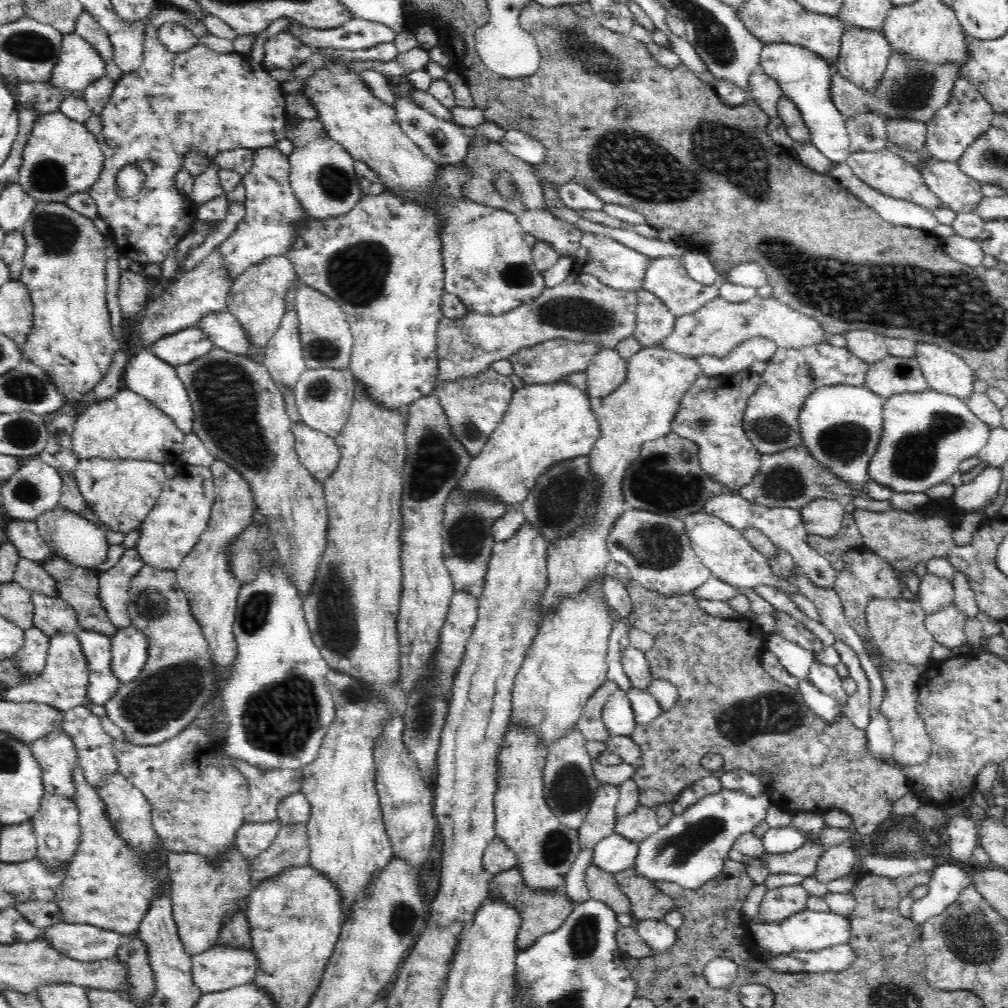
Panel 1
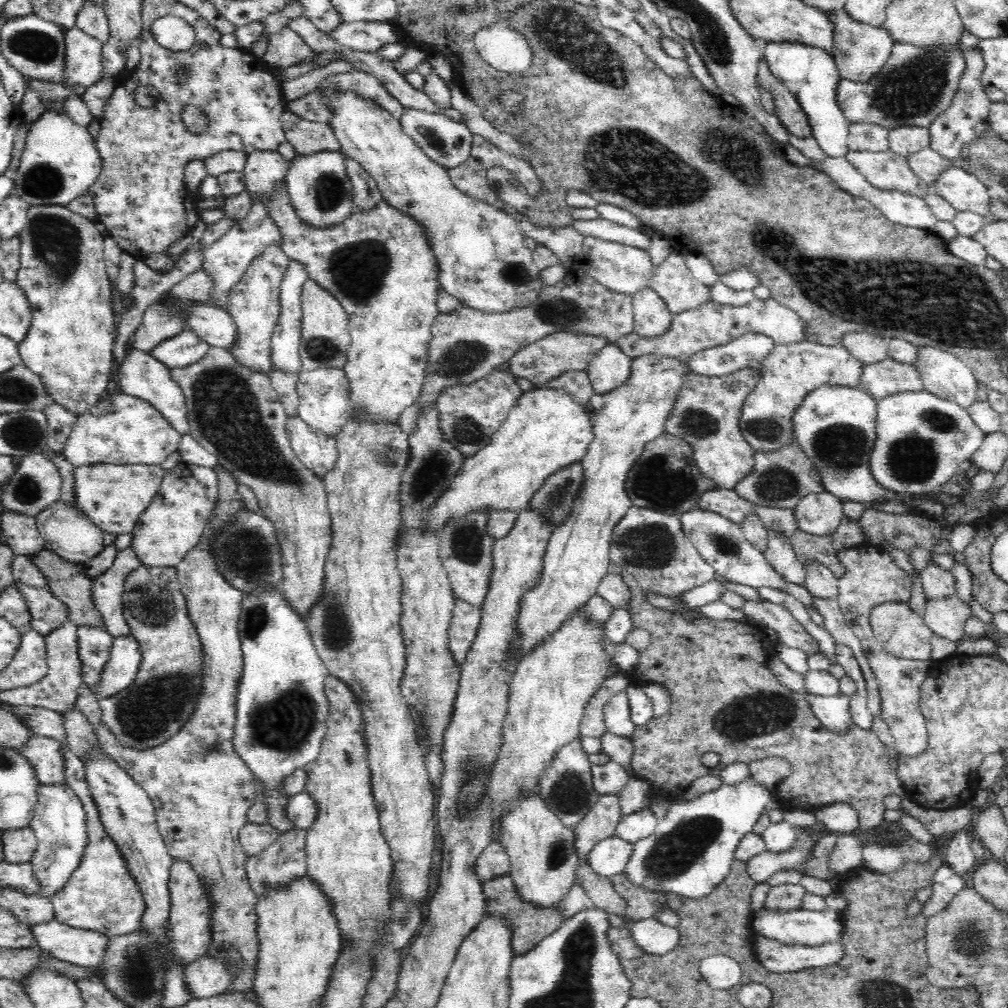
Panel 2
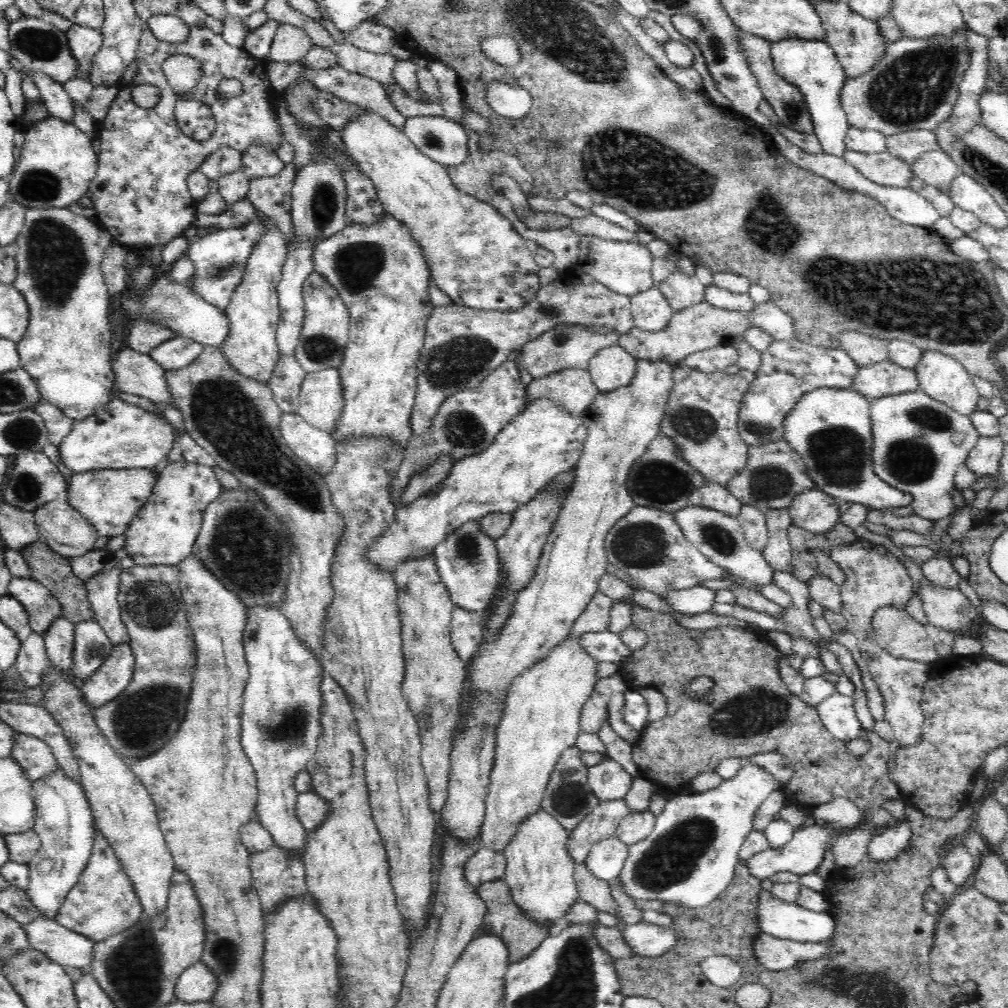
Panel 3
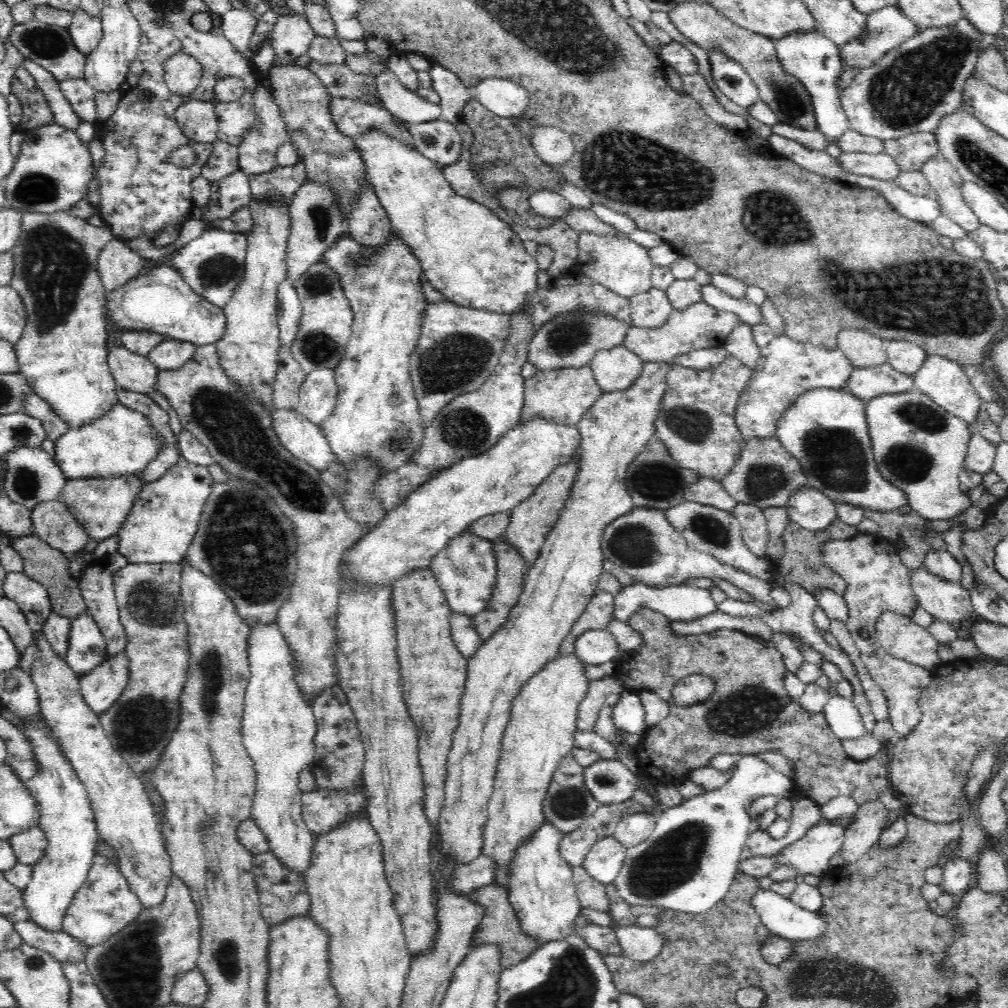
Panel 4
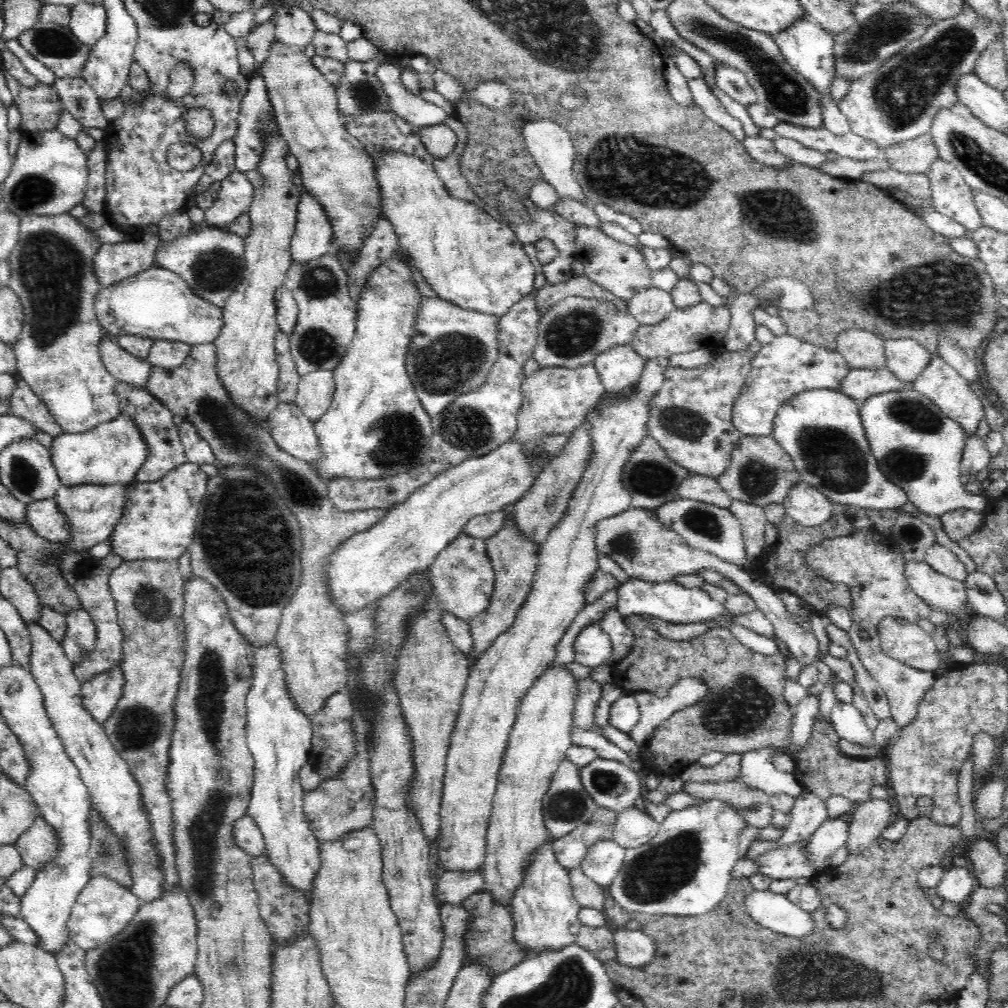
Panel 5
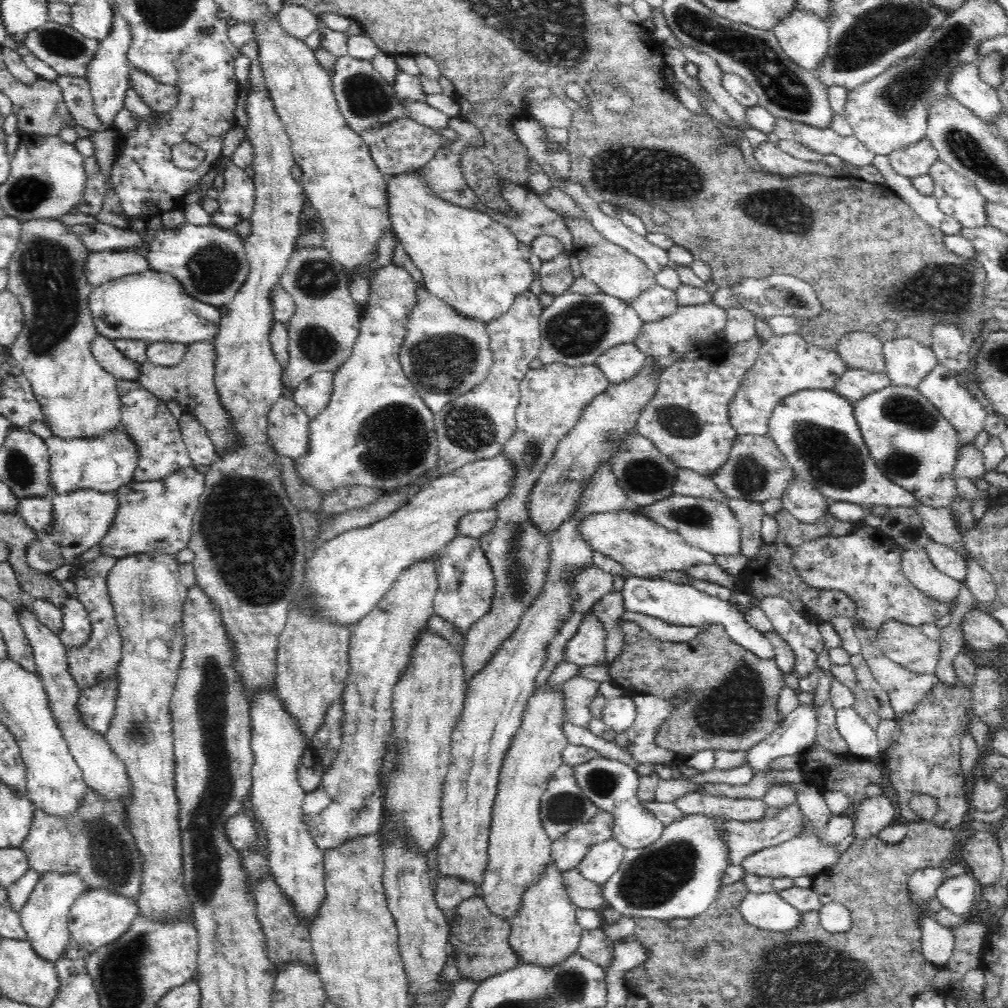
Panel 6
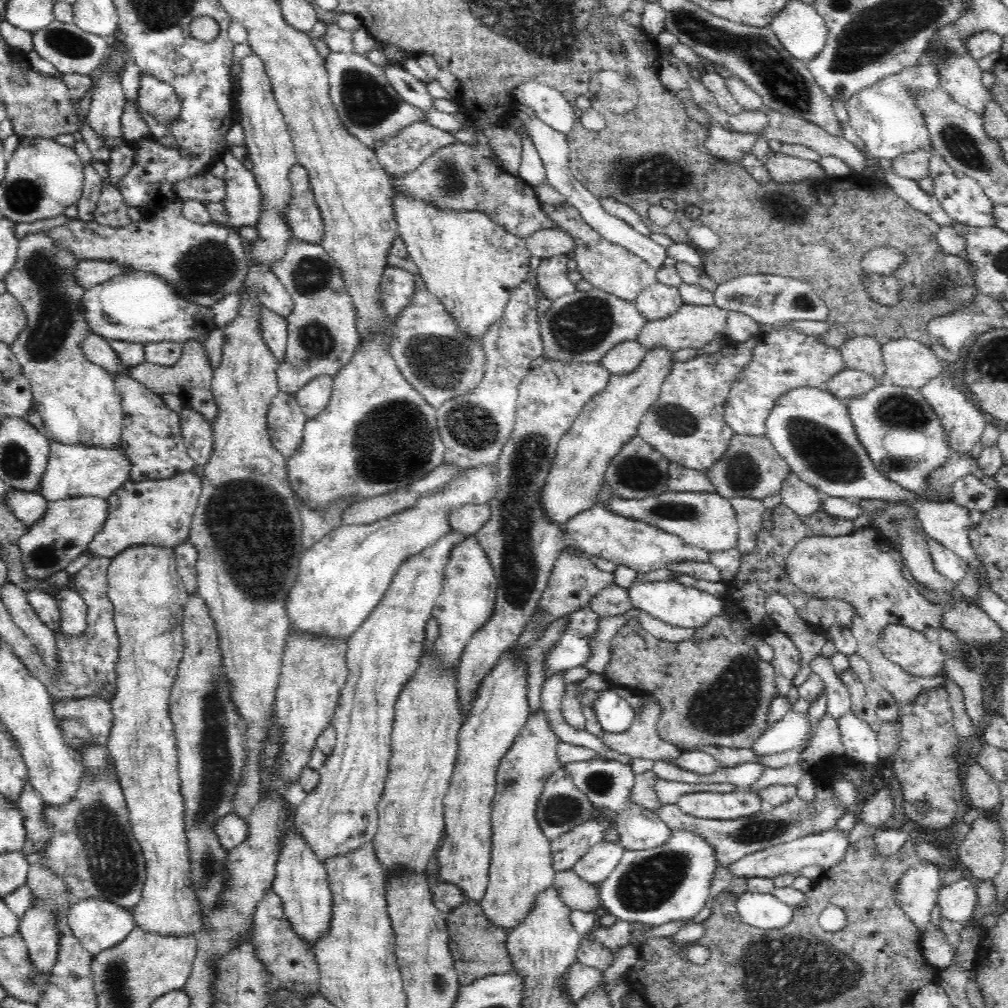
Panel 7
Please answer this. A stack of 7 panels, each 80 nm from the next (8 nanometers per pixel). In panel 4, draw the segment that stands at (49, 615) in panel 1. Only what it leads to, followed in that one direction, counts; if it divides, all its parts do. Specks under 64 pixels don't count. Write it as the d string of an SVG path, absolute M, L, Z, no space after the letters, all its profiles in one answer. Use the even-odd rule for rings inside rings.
M7 572L3 580L3 591L4 597L18 604L30 628L33 631L42 630L45 618L52 612L46 589L24 572Z

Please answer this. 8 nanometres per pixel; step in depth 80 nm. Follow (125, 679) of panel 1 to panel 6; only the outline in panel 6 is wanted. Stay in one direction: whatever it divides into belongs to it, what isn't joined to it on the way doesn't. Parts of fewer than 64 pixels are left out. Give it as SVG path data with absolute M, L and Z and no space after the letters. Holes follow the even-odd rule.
M117 678L80 691L76 712L81 723L96 735L105 737L115 715Z

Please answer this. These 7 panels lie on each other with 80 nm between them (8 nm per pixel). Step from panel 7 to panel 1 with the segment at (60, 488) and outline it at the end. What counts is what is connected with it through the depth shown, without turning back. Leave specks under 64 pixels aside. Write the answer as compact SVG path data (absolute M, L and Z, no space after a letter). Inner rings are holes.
M122 388L111 398L91 403L81 410L73 426L71 449L80 460L143 460L164 464L181 454L185 434L161 410L140 395Z

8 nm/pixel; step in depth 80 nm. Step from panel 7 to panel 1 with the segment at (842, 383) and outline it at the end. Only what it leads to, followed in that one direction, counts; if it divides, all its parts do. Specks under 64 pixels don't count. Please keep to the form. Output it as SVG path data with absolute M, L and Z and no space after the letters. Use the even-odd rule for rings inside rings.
M888 355L868 365L865 388L884 402L896 394L928 390L916 358L896 358Z

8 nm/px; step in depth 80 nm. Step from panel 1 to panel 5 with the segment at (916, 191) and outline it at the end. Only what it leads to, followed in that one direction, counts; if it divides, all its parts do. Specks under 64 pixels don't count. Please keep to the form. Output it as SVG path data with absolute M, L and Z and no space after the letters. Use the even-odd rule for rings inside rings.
M838 157L838 160L826 159L820 166L819 170L824 174L829 174L834 178L839 179L857 179L866 171L877 171L878 169L887 169L889 164L887 160L874 158L874 160L866 160L860 162L859 160L852 160L851 158Z

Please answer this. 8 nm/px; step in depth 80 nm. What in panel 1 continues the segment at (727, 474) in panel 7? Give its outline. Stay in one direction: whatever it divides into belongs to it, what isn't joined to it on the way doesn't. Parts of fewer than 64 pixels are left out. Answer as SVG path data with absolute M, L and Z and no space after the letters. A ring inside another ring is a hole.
M804 445L788 447L786 450L760 454L757 473L736 492L750 502L769 507L788 507L800 510L814 497L837 499L850 495L847 486L839 482L828 469L824 468Z

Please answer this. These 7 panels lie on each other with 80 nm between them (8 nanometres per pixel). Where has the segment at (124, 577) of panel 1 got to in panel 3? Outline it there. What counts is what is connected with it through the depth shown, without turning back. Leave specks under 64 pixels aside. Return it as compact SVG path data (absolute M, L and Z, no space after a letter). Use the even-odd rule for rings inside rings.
M120 549L109 553L100 570L84 580L93 618L100 623L113 648L129 642L127 628L121 619L117 592L119 574L134 565L135 562Z

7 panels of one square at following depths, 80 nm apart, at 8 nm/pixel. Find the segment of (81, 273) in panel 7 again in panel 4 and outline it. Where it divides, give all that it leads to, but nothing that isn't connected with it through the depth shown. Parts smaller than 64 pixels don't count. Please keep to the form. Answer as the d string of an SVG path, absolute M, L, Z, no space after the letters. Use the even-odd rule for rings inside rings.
M113 238L100 251L98 275L106 291L116 290L128 280L138 277L146 268L146 262L150 259L144 258L138 250L132 250L126 241Z

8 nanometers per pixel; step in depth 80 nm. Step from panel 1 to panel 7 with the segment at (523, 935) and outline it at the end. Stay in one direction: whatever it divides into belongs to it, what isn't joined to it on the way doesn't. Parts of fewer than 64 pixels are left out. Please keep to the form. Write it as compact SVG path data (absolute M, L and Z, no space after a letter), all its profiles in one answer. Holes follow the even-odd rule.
M464 901L446 915L445 924L449 932L451 956L462 986L474 982L477 978L506 974L513 970L507 953L506 934L489 922L480 904Z

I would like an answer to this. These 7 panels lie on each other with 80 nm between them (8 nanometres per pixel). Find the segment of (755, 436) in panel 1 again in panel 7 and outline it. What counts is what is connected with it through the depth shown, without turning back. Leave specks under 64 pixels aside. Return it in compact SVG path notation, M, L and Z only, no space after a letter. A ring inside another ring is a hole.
M775 326L770 334L759 337L752 358L737 374L723 404L724 420L736 434L765 436L765 422L776 398L794 388L824 388L832 375L845 369L839 347L820 341L818 336L805 334L793 326Z

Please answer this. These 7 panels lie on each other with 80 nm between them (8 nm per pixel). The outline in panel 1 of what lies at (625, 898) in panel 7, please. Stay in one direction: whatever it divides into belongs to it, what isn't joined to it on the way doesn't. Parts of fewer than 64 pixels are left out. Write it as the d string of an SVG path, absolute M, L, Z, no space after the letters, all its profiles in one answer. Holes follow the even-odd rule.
M723 788L720 792L704 796L698 802L684 808L680 814L673 814L672 818L662 824L654 834L638 843L637 855L631 866L632 871L636 877L644 878L656 885L672 883L680 889L693 890L693 892L704 889L724 873L724 864L729 859L728 854L736 838L747 832L753 832L755 826L766 819L768 809L772 806L771 794L767 790L762 791L760 796L751 796L744 790Z

